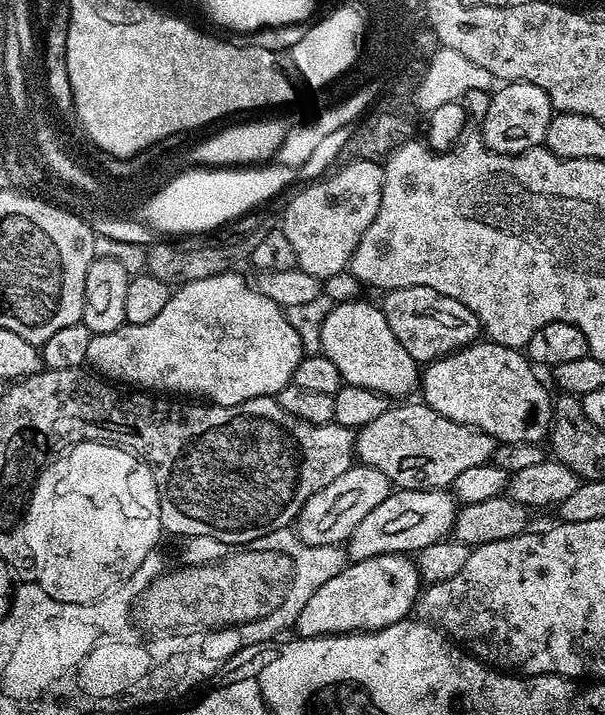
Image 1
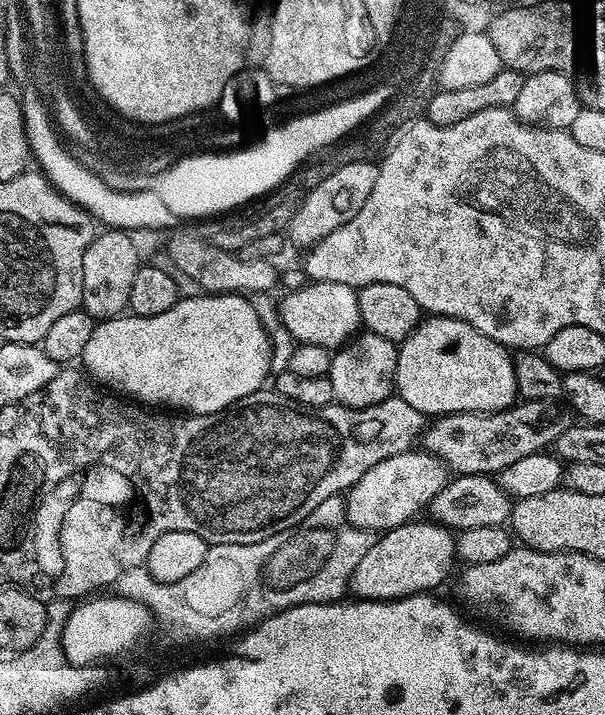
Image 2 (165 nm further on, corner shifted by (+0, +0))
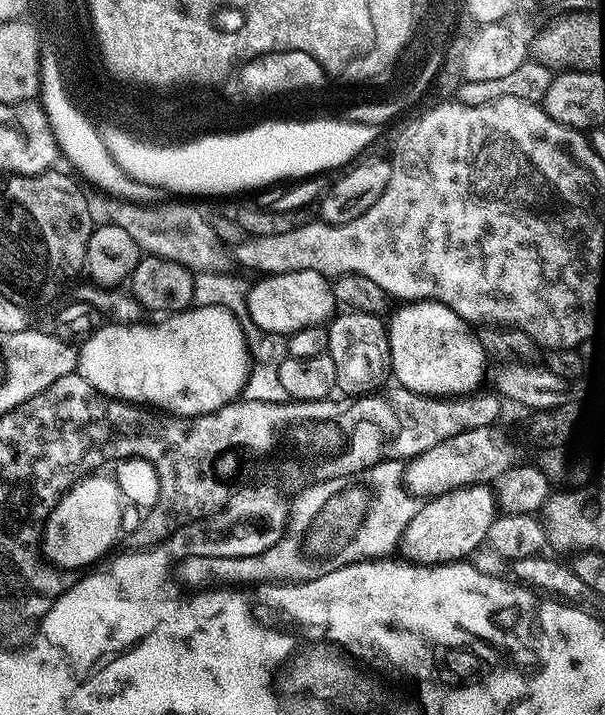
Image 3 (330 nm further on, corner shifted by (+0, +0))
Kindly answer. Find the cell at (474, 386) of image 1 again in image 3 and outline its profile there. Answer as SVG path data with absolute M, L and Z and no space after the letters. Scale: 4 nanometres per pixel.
M413 300L411 302L404 302L399 305L400 308L392 316L392 321L389 319L386 324L386 335L388 337L388 355L390 357L390 372L394 377L396 375L395 383L401 388L408 388L412 392L417 392L423 396L462 396L471 394L481 387L480 384L486 380L486 372L484 376L484 356L486 357L486 349L483 344L480 344L479 338L475 331L468 330L469 325L458 314L454 314L454 310L450 310L450 306L446 306L437 300Z

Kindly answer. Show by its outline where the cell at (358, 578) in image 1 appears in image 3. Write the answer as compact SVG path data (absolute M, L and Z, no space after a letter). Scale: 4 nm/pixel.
M484 482L425 499L402 534L399 555L413 564L455 564L463 561L471 557L468 555L479 544L481 547L485 543L490 522L494 522L497 514L497 501L491 496L489 485Z

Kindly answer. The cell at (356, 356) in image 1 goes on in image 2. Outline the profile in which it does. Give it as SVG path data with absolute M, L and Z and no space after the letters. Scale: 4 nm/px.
M321 280L305 285L305 288L290 293L284 301L283 299L279 301L279 312L286 330L301 344L313 344L329 350L344 347L362 328L358 314L357 289L342 282Z

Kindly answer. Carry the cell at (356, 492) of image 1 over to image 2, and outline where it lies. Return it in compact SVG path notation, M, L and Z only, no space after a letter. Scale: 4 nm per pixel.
M409 450L402 454L394 454L394 458L386 458L378 462L378 466L372 466L358 478L358 482L349 488L346 493L346 507L348 510L348 520L356 528L363 528L373 534L383 534L389 528L397 528L409 523L413 518L419 517L420 512L431 505L432 500L437 494L449 484L450 470L438 457L431 452L423 450Z

